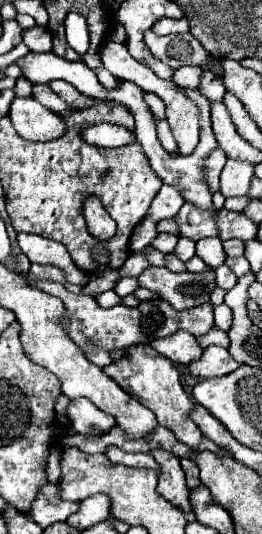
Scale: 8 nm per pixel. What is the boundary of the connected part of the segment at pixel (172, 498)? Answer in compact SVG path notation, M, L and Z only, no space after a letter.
M155 449L151 453L161 467L157 493L163 495L171 505L177 505L183 513L191 513L193 509L189 505L189 489L185 485L185 473L179 465L179 459L171 457L171 453L167 453L165 449Z

